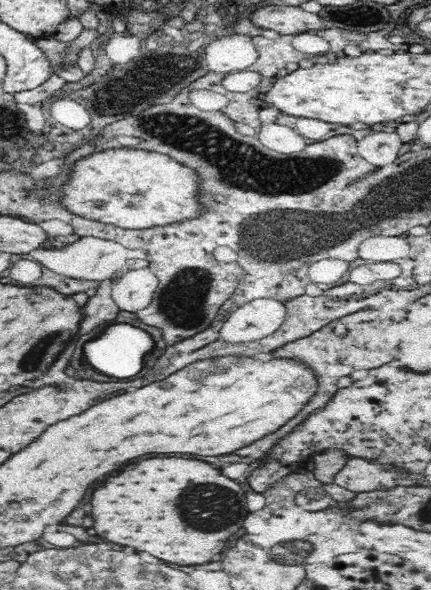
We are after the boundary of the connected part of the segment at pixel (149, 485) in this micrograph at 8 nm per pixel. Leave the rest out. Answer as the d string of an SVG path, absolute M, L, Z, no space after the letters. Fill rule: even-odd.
M148 458L148 460L142 460L142 462L136 462L134 468L130 470L122 470L118 476L112 476L108 482L104 482L98 490L94 490L92 494L92 514L94 514L94 528L96 532L110 540L110 542L116 542L116 544L122 544L122 546L132 546L140 552L148 552L160 560L168 560L180 564L182 566L192 566L195 564L204 564L212 560L214 554L222 552L224 550L224 544L230 536L234 536L238 530L242 530L242 522L248 514L248 507L244 502L246 492L250 492L250 486L248 482L244 483L241 480L232 480L232 478L226 478L218 468L212 468L208 462L202 462L202 460L188 460L188 458Z

